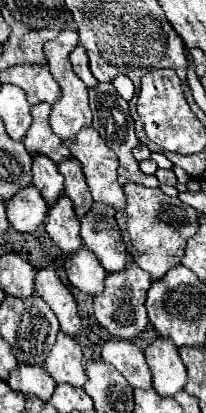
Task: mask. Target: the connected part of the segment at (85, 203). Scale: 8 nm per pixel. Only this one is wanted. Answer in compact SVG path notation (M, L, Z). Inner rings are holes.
M70 157L58 165L58 171L64 175L64 195L70 197L70 201L74 203L76 215L84 217L90 211L94 199L92 199L88 185L84 181L84 173L80 169L80 163L74 157Z

